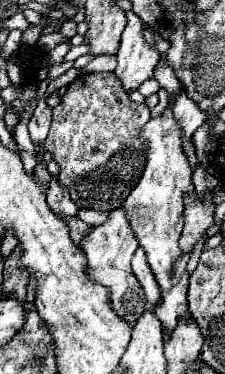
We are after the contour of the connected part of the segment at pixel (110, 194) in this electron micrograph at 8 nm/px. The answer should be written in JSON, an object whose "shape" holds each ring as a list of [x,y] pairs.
{"shape":[[[83,73],[67,85],[63,103],[53,107],[45,149],[57,161],[61,185],[71,189],[79,209],[113,211],[123,205],[145,169],[145,141],[141,141],[145,121],[149,121],[147,105],[133,103],[115,73]]]}

